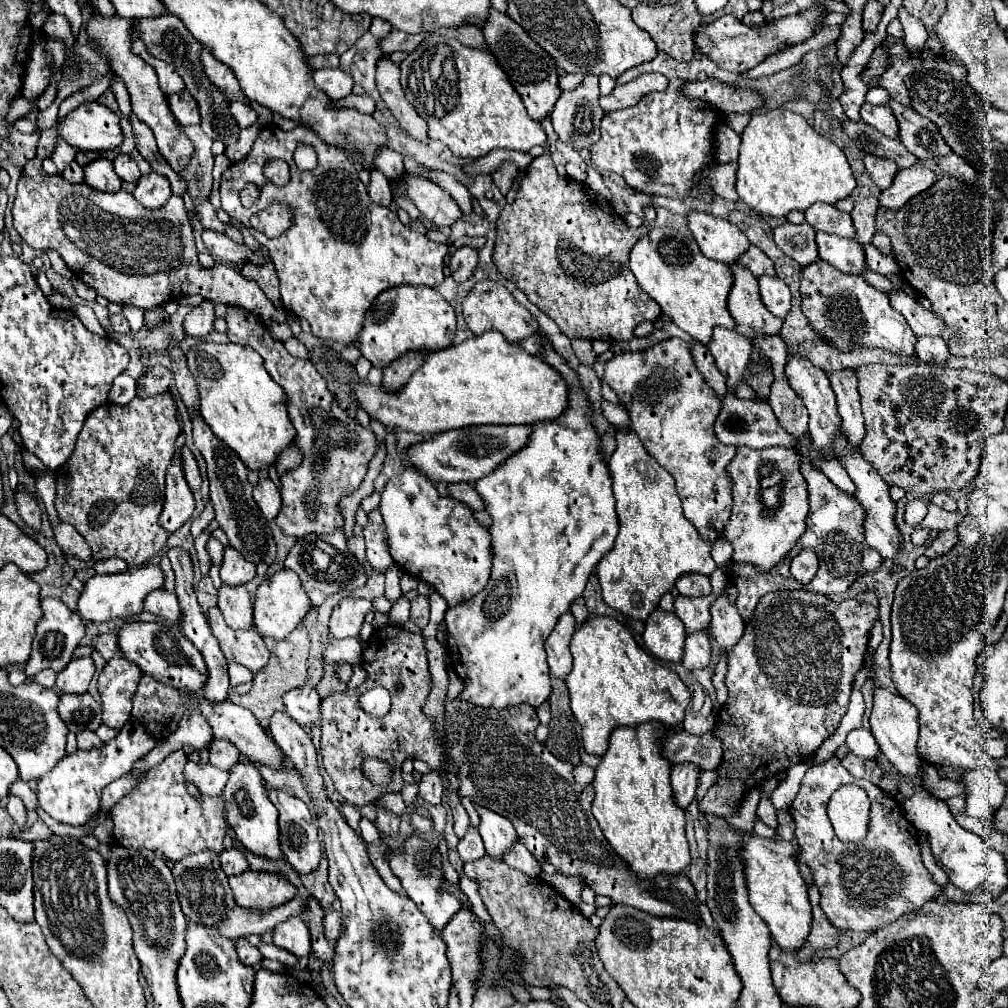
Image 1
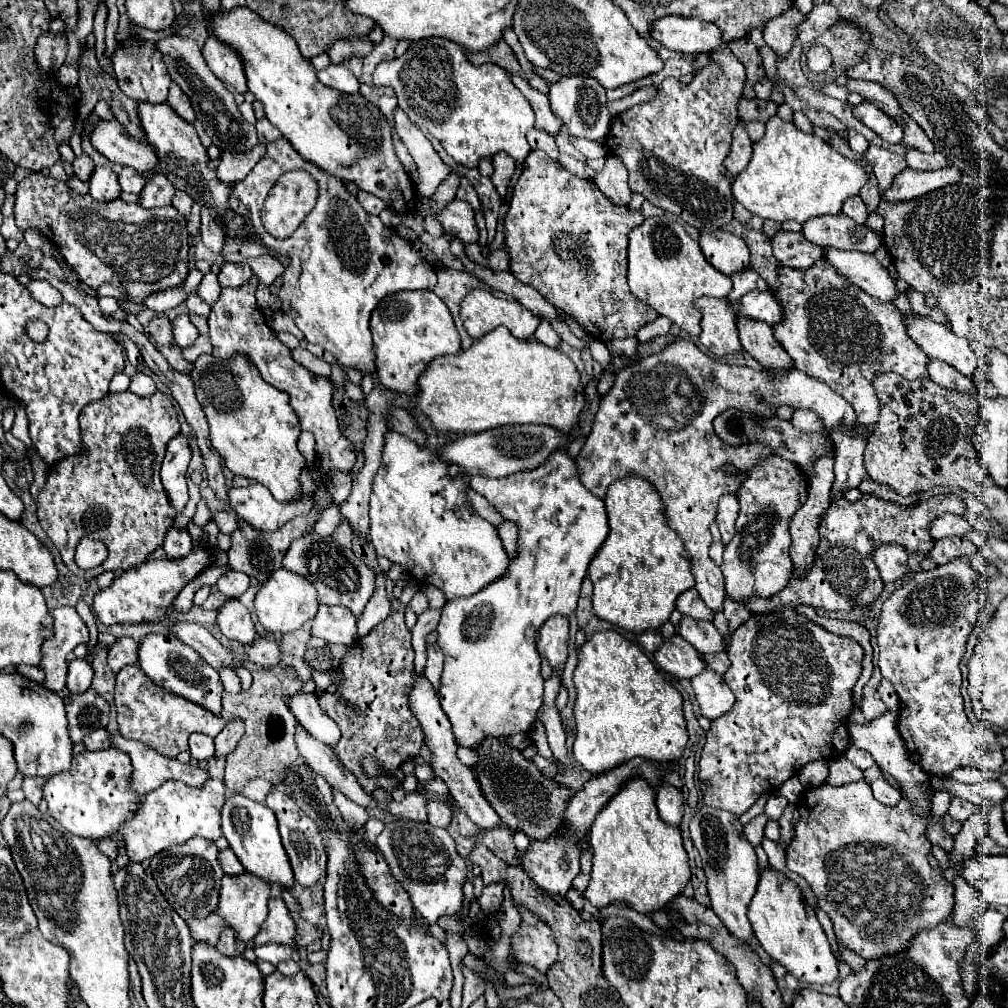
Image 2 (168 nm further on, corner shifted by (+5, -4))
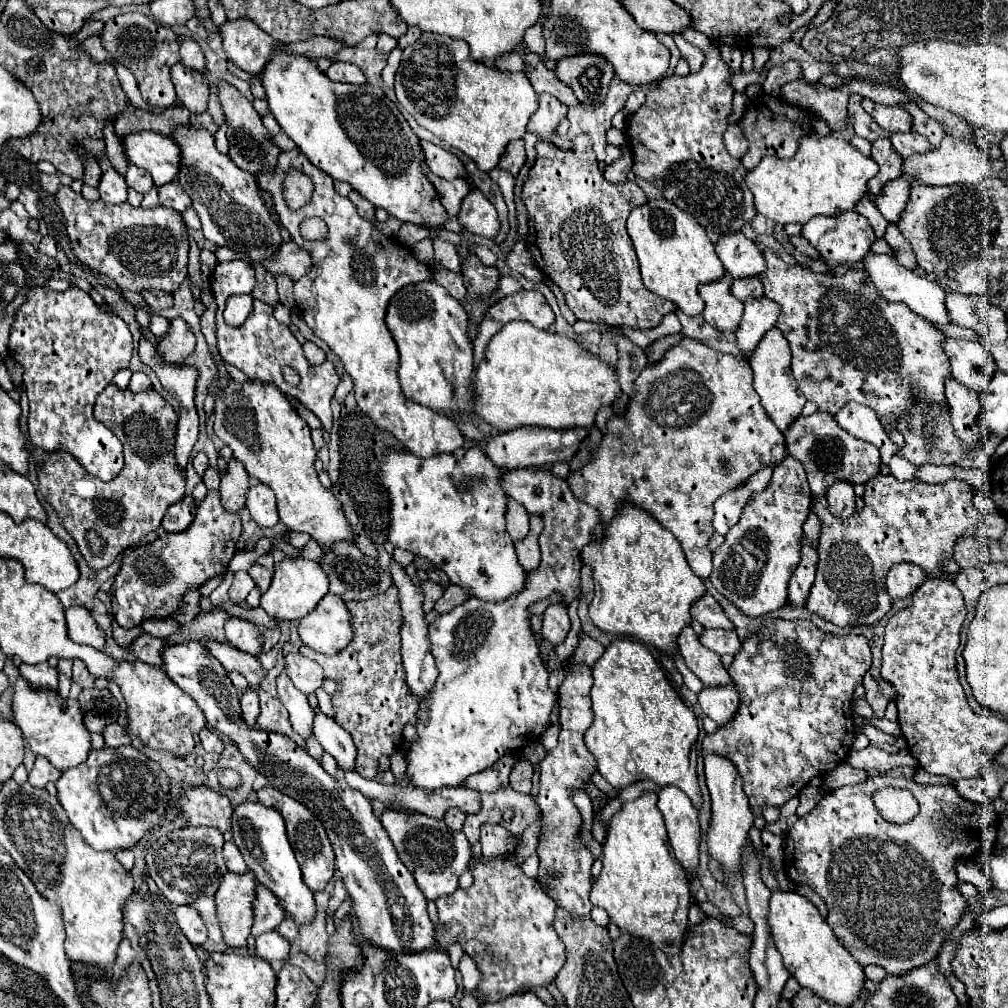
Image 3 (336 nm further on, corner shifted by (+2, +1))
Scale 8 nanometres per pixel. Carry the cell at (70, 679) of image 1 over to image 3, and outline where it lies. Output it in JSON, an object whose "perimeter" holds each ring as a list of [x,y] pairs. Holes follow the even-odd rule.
{"perimeter":[[[73,660],[73,682],[77,682],[83,688],[95,686],[95,676],[85,668],[85,662],[81,660]]]}

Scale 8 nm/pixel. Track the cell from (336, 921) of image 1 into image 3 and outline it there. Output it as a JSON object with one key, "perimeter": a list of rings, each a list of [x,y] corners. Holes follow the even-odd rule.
{"perimeter":[[[287,916],[287,920],[283,920],[277,928],[275,928],[275,932],[279,932],[283,938],[287,938],[287,940],[293,940],[297,934],[299,934],[299,928],[297,928],[297,924]]]}

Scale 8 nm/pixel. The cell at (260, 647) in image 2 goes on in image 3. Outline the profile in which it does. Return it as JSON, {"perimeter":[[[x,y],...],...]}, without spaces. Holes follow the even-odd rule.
{"perimeter":[[[287,654],[285,666],[287,666],[289,678],[303,694],[313,694],[323,684],[321,666],[301,654]]]}

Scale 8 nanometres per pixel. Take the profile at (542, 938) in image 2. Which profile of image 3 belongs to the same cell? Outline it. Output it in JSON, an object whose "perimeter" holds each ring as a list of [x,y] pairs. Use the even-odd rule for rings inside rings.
{"perimeter":[[[515,854],[497,856],[491,860],[485,860],[485,856],[471,856],[469,872],[473,874],[473,884],[467,890],[457,890],[437,900],[439,916],[435,938],[443,948],[459,944],[477,964],[477,968],[481,970],[481,982],[477,984],[475,992],[485,1002],[499,1002],[509,994],[521,994],[535,986],[545,986],[553,982],[557,972],[565,964],[565,944],[553,930],[553,918],[557,908],[555,902],[541,890],[535,878],[523,874]]]}

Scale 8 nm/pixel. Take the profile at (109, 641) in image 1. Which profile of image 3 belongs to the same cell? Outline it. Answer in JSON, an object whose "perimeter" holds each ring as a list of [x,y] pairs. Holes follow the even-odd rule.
{"perimeter":[[[143,634],[133,642],[133,646],[129,646],[129,650],[135,652],[135,656],[139,660],[161,668],[161,648],[165,648],[165,644],[169,644],[165,638],[155,638],[151,634]]]}

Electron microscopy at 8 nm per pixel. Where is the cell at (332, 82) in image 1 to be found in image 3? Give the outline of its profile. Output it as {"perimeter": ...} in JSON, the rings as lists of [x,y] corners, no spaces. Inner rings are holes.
{"perimeter":[[[333,62],[329,70],[325,72],[335,82],[347,82],[347,84],[365,84],[365,76],[359,66],[349,62]]]}

